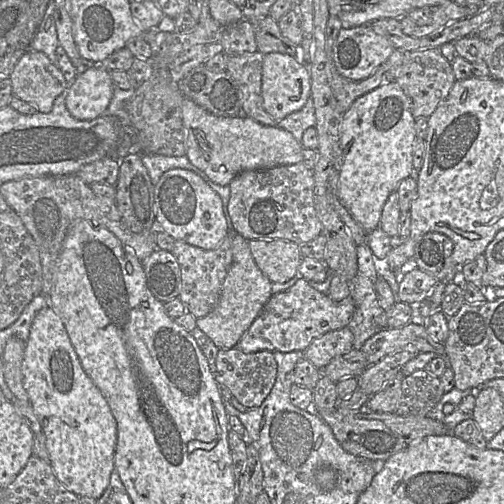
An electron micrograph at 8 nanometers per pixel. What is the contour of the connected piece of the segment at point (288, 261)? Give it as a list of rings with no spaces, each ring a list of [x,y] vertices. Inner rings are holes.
[[[284,239],[249,240],[257,267],[271,283],[285,283],[298,274],[303,259],[300,246]]]

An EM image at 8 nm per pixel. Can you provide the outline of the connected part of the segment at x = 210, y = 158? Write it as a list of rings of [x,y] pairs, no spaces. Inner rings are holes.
[[[186,97],[181,109],[186,131],[185,156],[220,186],[230,185],[244,171],[293,165],[303,160],[303,146],[285,129],[265,126],[249,117],[216,116]]]

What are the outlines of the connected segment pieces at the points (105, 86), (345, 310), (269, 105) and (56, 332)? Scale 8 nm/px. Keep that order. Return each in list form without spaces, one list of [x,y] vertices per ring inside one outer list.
[[[95,65],[78,74],[66,90],[66,108],[77,120],[93,120],[106,113],[114,85],[109,71]]]
[[[299,278],[286,291],[270,297],[235,347],[245,353],[264,350],[285,353],[304,352],[315,338],[328,331],[348,326],[354,310],[354,300],[351,296],[338,302],[333,301],[327,294],[308,285],[304,278]]]
[[[272,52],[264,55],[261,94],[266,113],[277,122],[300,110],[311,96],[311,77],[307,66],[287,54]]]
[[[50,306],[39,310],[32,322],[21,371],[57,478],[79,497],[99,499],[115,469],[117,423],[108,401],[83,369],[63,322]]]

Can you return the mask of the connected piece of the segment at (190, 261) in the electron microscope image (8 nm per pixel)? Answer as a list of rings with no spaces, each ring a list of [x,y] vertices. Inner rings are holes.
[[[232,232],[213,250],[204,250],[183,241],[174,241],[171,253],[180,267],[180,293],[178,298],[196,318],[209,314],[218,304],[224,280],[232,264]]]

